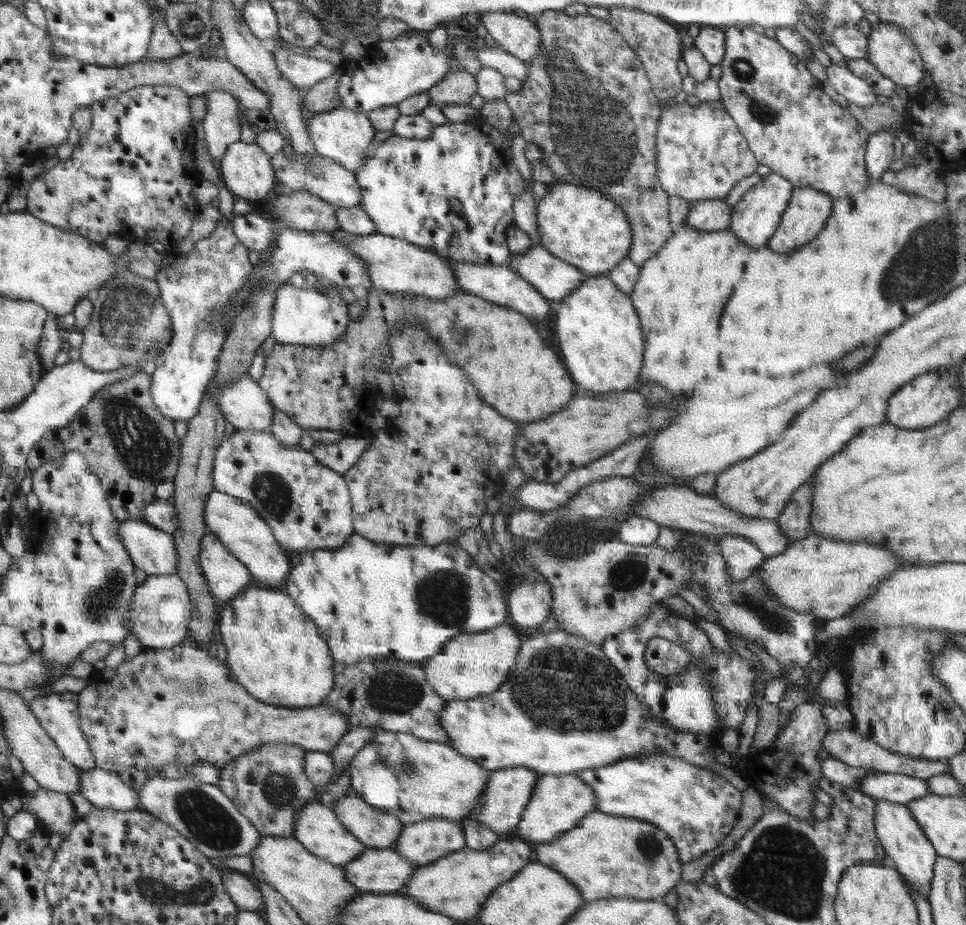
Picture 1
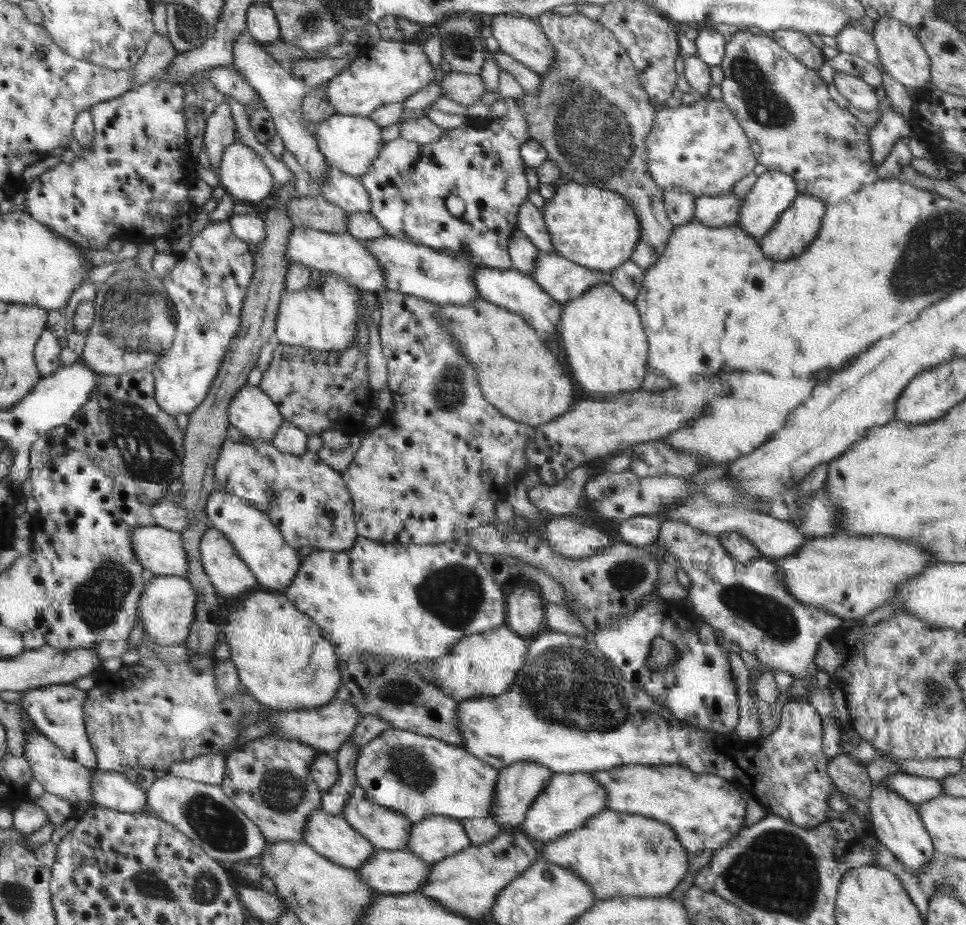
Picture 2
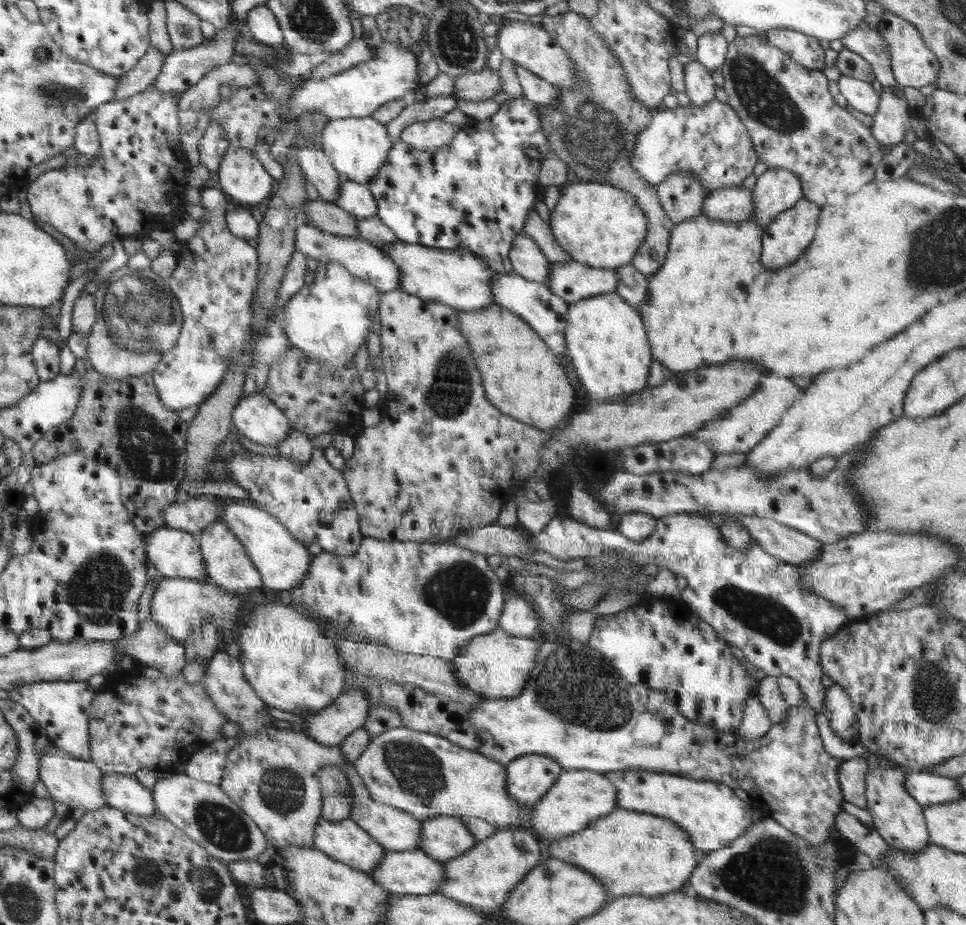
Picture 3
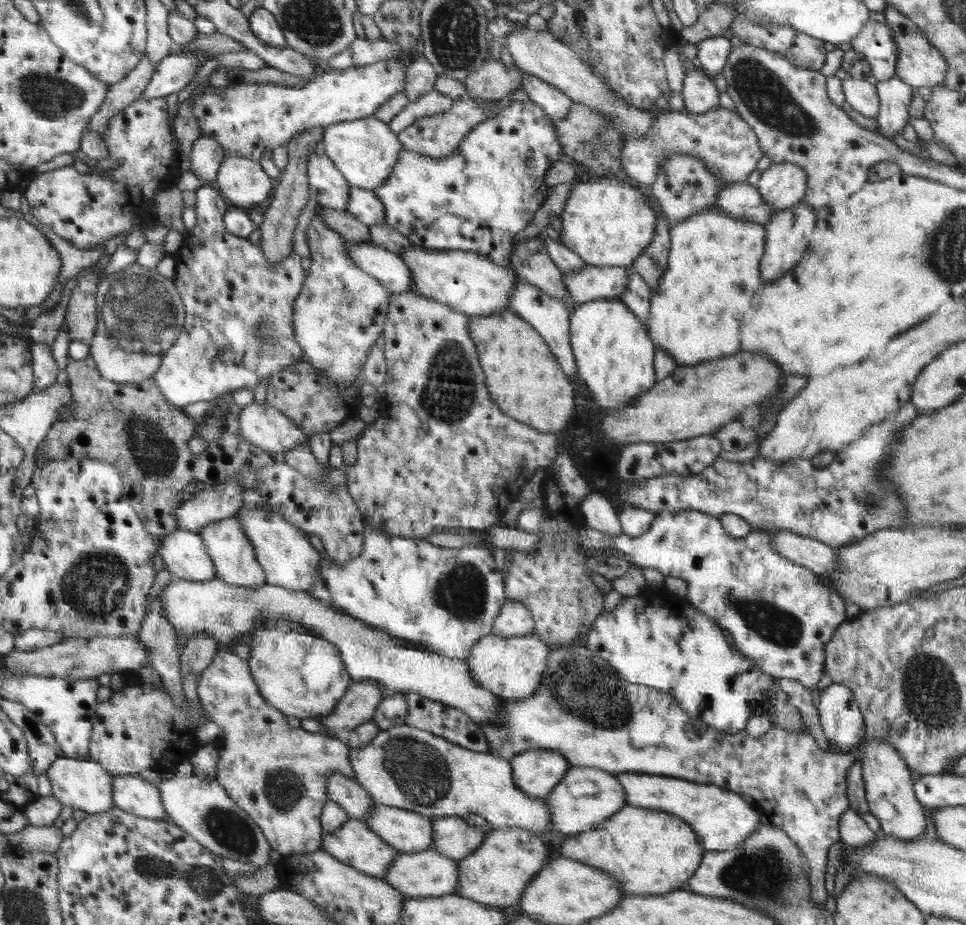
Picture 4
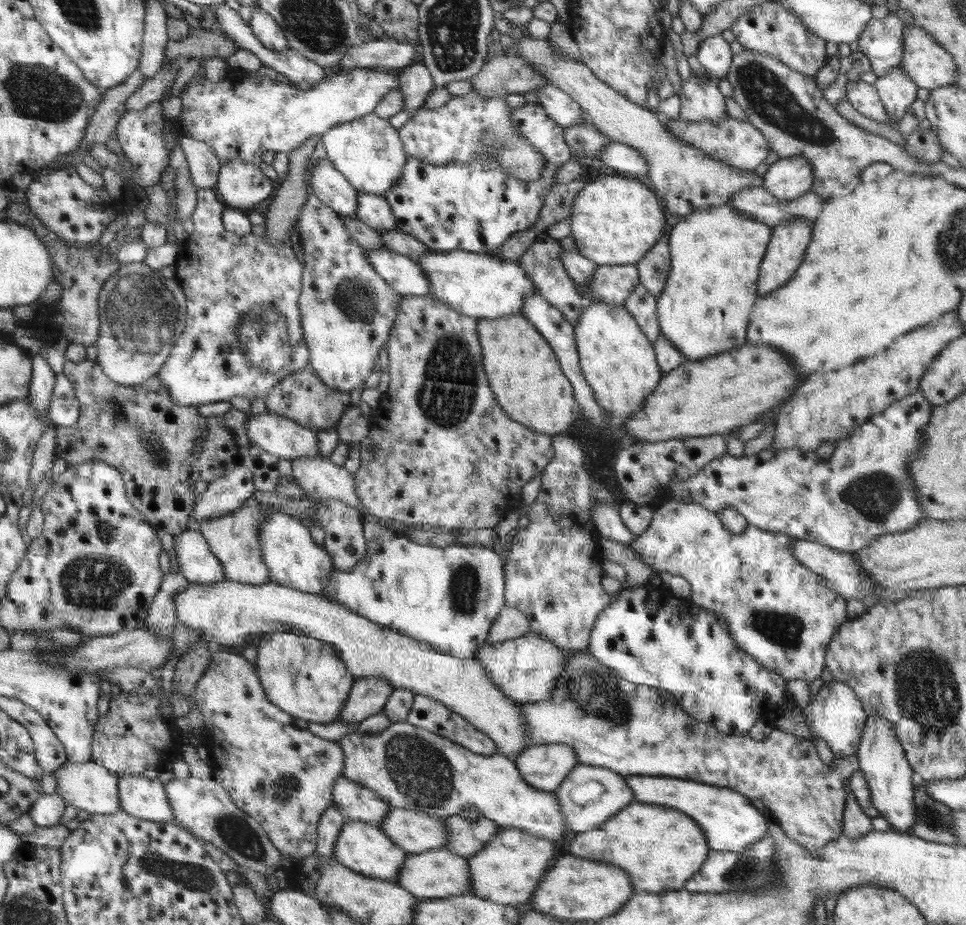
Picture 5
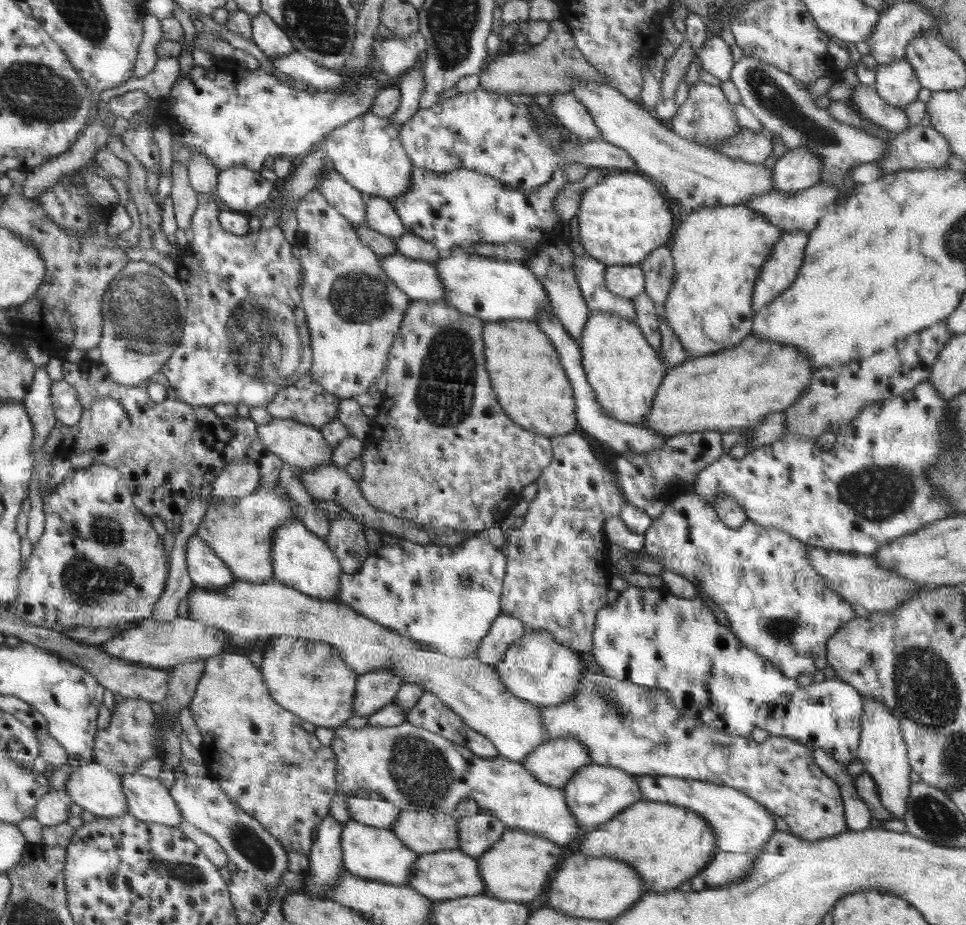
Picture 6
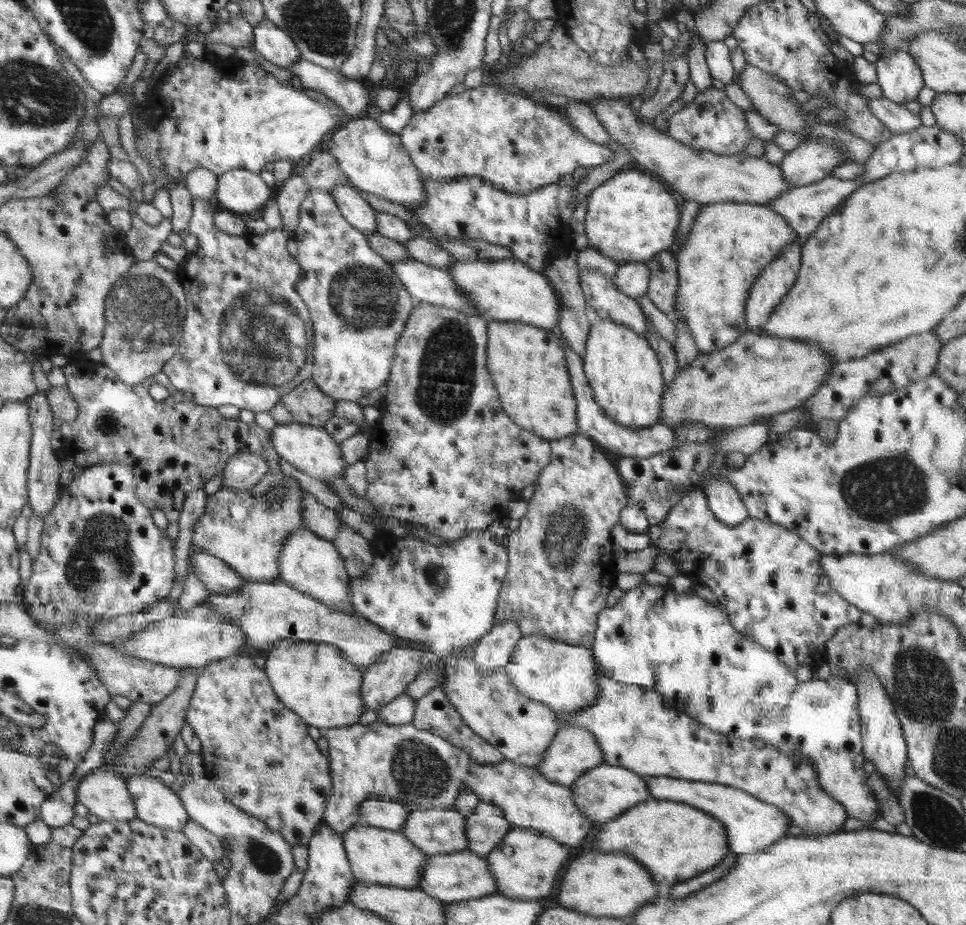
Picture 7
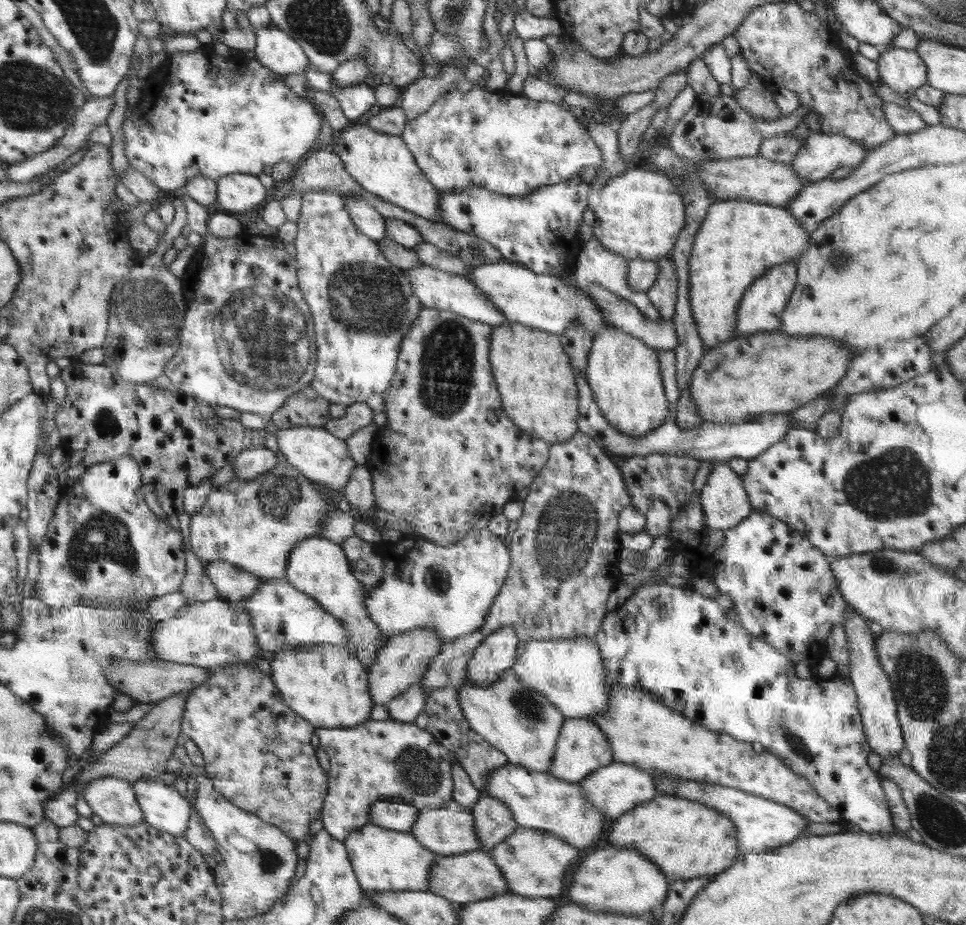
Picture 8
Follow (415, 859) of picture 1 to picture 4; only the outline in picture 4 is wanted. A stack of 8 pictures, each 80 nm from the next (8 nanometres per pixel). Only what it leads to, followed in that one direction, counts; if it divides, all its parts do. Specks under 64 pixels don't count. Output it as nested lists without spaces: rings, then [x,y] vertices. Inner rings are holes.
[[[438,817],[434,820],[432,848],[450,858],[461,859],[483,844],[488,831],[470,826],[462,817]]]

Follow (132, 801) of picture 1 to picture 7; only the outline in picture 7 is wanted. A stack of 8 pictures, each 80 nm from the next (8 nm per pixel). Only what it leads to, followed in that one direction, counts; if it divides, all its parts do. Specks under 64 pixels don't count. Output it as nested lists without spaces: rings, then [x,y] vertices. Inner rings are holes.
[[[132,775],[126,781],[136,818],[175,831],[184,828],[189,821],[189,813],[172,787],[164,785],[159,777],[148,775]]]

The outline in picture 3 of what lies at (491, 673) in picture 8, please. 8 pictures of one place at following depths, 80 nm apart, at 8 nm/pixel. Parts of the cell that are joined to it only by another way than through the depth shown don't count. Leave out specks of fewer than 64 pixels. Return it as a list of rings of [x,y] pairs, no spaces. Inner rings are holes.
[[[512,593],[506,601],[505,612],[501,614],[499,627],[511,635],[538,637],[540,618],[534,602],[524,595]]]

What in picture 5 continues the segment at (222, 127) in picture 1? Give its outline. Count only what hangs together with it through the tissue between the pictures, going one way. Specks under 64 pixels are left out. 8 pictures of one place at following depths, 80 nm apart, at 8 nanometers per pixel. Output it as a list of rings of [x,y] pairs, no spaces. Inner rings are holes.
[[[188,136],[180,137],[179,141],[187,158],[194,186],[198,189],[214,189],[223,164],[212,147]]]

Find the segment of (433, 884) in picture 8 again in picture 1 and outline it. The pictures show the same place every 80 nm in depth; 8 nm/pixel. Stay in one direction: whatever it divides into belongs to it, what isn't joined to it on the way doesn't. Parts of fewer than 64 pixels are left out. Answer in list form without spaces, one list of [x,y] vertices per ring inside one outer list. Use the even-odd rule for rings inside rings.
[[[368,848],[360,857],[343,864],[345,878],[363,894],[396,893],[420,867],[397,851]]]

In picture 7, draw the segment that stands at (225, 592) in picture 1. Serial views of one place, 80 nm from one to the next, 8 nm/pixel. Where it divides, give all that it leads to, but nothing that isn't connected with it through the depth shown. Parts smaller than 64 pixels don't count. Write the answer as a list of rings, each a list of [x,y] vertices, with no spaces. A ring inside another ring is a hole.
[[[280,470],[280,472],[267,473],[250,489],[235,490],[224,487],[215,494],[208,495],[204,515],[194,527],[191,540],[193,550],[202,549],[216,558],[223,559],[248,582],[279,580],[280,556],[286,537],[298,529],[306,529],[302,519],[303,492],[304,490],[294,478]]]

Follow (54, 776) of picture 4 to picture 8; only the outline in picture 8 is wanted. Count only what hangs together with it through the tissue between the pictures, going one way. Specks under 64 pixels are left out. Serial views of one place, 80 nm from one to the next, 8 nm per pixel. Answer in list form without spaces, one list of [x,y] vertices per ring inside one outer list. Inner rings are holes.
[[[105,776],[92,780],[81,794],[104,823],[134,826],[143,822],[133,785],[126,779]]]

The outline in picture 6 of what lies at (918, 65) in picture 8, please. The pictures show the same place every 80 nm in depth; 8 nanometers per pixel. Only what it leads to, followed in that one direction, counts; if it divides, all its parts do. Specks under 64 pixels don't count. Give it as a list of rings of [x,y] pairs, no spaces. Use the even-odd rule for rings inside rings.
[[[903,58],[890,64],[878,64],[873,88],[886,103],[905,110],[918,99],[921,84],[910,63]]]

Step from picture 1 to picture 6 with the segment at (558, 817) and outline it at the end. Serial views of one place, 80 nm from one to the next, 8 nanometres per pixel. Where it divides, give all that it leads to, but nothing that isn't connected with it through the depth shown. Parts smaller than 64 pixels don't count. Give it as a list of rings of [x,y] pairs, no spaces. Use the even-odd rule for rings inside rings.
[[[590,764],[578,769],[575,776],[562,789],[566,791],[570,811],[576,815],[582,830],[594,830],[604,825],[605,822],[612,820],[618,813],[643,798],[637,776],[626,770],[620,770],[618,767],[598,764]]]

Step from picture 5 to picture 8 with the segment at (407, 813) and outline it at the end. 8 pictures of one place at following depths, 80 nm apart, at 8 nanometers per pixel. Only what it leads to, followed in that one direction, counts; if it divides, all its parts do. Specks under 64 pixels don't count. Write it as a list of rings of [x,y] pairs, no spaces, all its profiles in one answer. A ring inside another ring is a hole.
[[[454,800],[438,808],[422,808],[419,811],[414,824],[408,830],[410,834],[416,835],[416,839],[422,846],[441,855],[455,855],[484,850],[478,831],[476,831],[476,819],[472,811],[467,810],[461,803]]]

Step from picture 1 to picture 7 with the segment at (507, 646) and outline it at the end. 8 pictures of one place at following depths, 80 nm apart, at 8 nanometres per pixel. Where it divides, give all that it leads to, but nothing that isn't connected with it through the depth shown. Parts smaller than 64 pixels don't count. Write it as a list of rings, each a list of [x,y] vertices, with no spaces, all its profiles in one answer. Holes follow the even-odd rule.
[[[528,635],[517,642],[516,652],[510,660],[504,669],[517,691],[528,698],[543,702],[555,712],[573,713],[594,705],[599,699],[594,671],[597,661],[593,650],[588,646],[569,644],[542,635]]]

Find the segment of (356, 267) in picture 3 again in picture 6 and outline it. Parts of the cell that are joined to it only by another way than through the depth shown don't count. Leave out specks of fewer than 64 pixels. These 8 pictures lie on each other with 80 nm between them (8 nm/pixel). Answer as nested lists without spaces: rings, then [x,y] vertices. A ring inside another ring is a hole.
[[[394,253],[382,257],[382,267],[412,300],[446,302],[440,271],[432,263]]]

